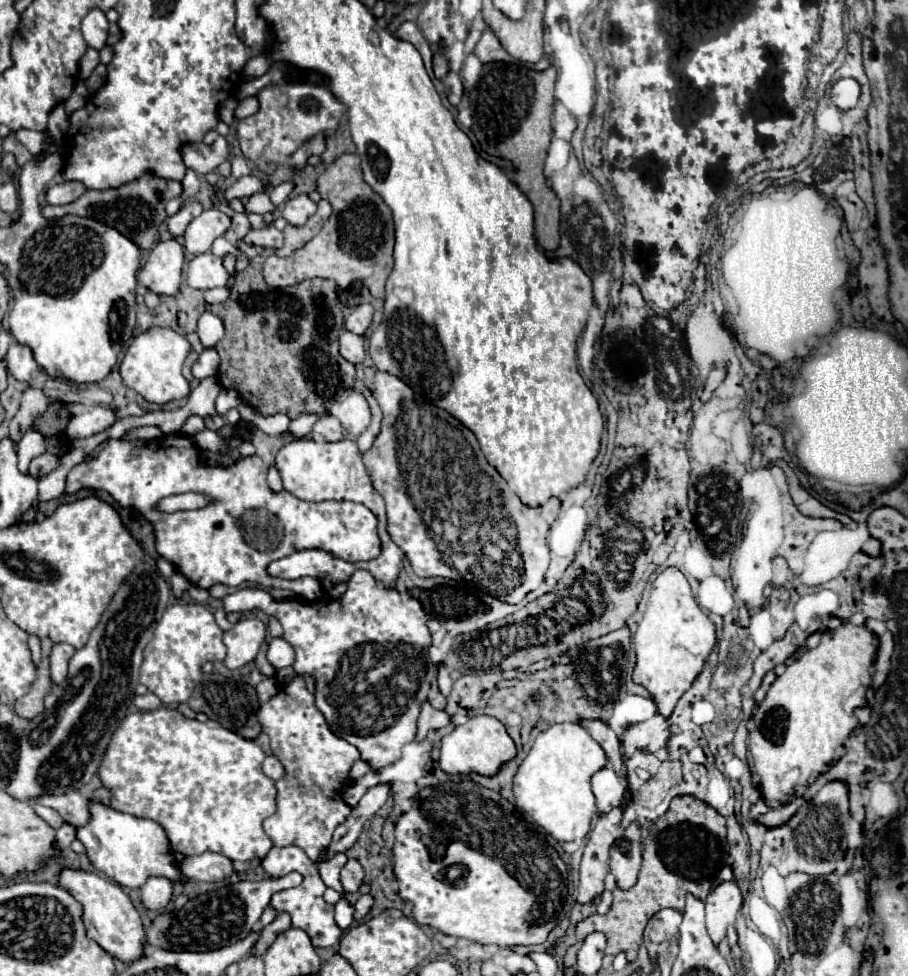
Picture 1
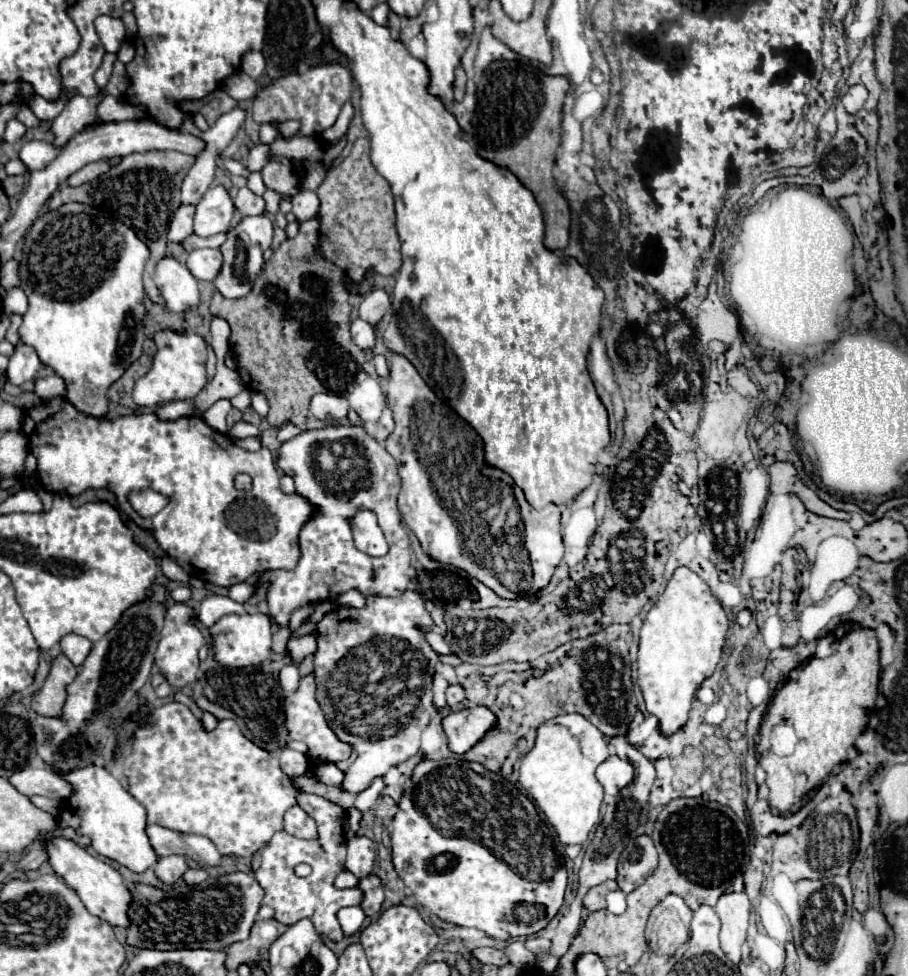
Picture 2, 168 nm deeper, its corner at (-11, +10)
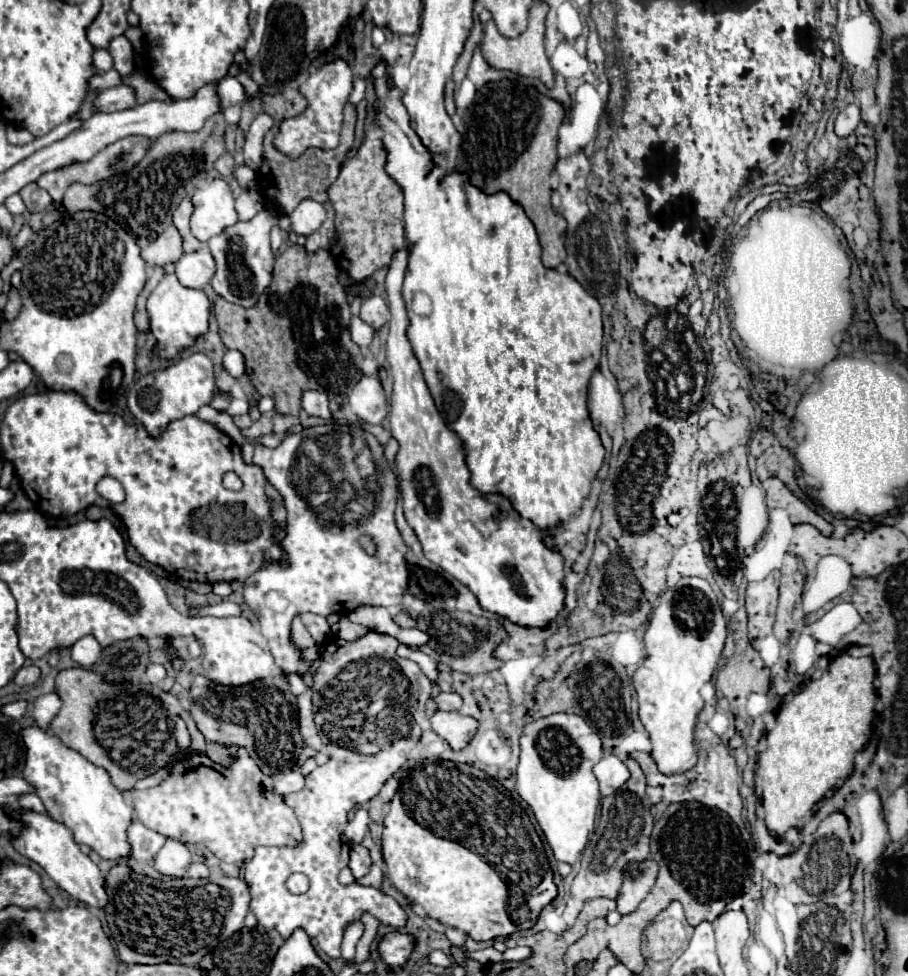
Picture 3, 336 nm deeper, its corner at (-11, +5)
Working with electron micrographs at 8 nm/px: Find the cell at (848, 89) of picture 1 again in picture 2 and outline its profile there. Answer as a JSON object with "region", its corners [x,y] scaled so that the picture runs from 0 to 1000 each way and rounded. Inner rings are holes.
{"region":[[[943,85],[932,93],[932,97],[927,99],[927,106],[934,116],[943,116],[945,112],[949,112],[954,99],[956,99],[956,91],[949,85]]]}

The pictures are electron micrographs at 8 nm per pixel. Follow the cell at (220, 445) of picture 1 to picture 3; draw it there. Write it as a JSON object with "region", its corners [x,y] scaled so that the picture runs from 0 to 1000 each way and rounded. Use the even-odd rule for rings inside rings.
{"region":[[[315,445],[315,449],[304,459],[282,457],[280,475],[291,482],[291,490],[311,506],[315,518],[315,537],[313,551],[308,555],[311,564],[317,568],[317,580],[304,576],[293,578],[291,582],[275,588],[269,596],[269,617],[278,623],[286,637],[286,648],[295,656],[297,668],[304,676],[304,682],[311,691],[335,693],[344,678],[333,676],[333,666],[322,660],[319,645],[322,633],[330,627],[346,627],[352,631],[361,629],[383,629],[396,619],[407,621],[441,621],[443,611],[449,600],[449,582],[447,582],[447,557],[434,537],[434,520],[438,510],[438,494],[430,482],[421,459],[410,455],[410,465],[416,477],[416,512],[412,516],[410,529],[399,537],[350,537],[350,531],[339,520],[339,516],[322,502],[319,498],[319,477],[322,469],[327,468],[333,445]],[[396,549],[412,551],[414,566],[407,570],[396,559]]]}

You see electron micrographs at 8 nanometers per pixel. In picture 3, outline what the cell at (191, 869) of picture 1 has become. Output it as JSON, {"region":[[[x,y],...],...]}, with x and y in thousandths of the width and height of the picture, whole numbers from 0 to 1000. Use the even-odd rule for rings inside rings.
{"region":[[[148,840],[141,846],[141,865],[145,871],[143,877],[148,881],[154,881],[154,883],[167,881],[181,863],[183,863],[183,859],[178,855],[163,850],[154,840]]]}

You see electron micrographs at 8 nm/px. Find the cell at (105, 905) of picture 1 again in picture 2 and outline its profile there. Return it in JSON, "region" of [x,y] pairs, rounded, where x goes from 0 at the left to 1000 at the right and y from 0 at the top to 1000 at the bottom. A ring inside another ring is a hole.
{"region":[[[68,858],[53,862],[51,872],[55,878],[53,884],[75,907],[79,907],[79,911],[84,911],[88,923],[101,938],[119,944],[126,950],[137,950],[137,952],[143,950],[145,944],[141,940],[141,931],[145,925],[145,913],[137,907],[134,897],[123,886],[97,876],[88,866],[84,866],[81,862],[68,860]]]}

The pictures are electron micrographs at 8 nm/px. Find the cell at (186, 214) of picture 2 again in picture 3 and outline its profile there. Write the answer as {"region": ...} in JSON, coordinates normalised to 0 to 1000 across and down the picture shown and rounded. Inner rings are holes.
{"region":[[[187,232],[181,240],[176,240],[163,254],[154,258],[156,266],[163,273],[183,273],[187,268],[194,268],[200,260],[200,244],[192,232]]]}

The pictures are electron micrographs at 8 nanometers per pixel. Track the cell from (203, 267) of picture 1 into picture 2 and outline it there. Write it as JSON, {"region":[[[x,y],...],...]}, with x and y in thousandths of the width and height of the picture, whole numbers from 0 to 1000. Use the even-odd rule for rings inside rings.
{"region":[[[216,255],[209,259],[205,274],[216,286],[236,288],[244,276],[244,269],[247,265],[244,265],[242,255]]]}

